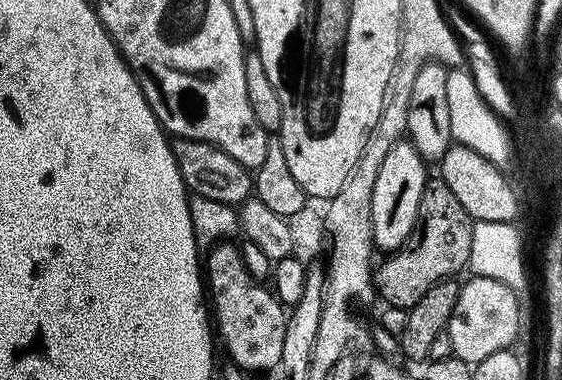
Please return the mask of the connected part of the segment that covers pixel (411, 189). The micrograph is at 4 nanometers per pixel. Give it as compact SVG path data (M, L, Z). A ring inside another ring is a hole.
M407 137L395 142L393 149L385 153L381 169L377 169L377 181L373 185L371 202L371 241L383 253L390 253L407 240L415 222L418 221L418 209L421 205L421 193L429 178L428 164Z

